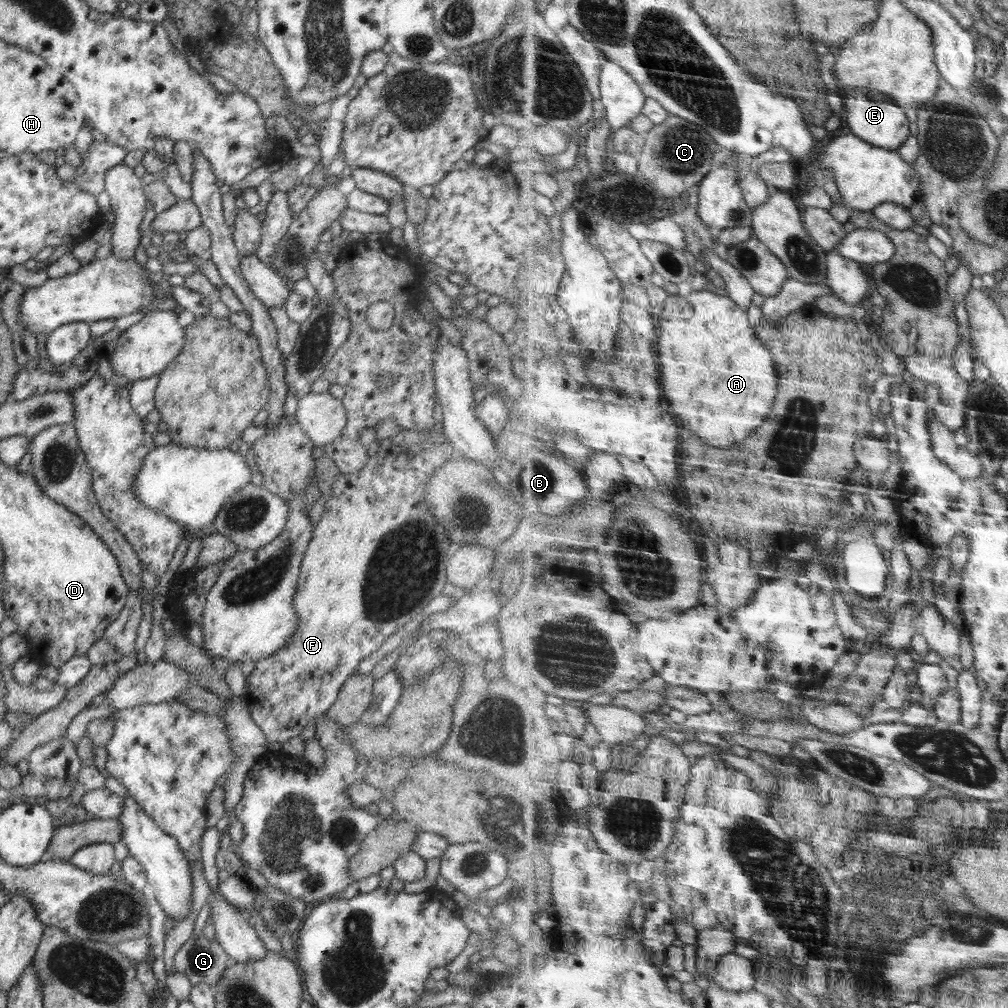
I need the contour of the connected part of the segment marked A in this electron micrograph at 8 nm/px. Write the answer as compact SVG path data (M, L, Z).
M707 289L700 290L699 293L692 293L692 295L688 295L688 297L682 296L682 298L680 298L680 296L670 296L664 309L661 310L658 316L661 335L658 344L658 355L662 372L664 372L664 380L662 380L662 382L664 382L666 396L672 398L672 404L674 404L674 406L667 404L669 408L672 408L672 411L676 412L682 420L686 420L686 426L688 426L688 428L692 428L702 440L706 440L707 443L712 446L730 448L750 438L755 431L767 421L770 414L772 414L772 406L774 406L774 402L776 402L776 394L778 394L780 380L778 380L778 372L776 372L778 362L774 359L774 353L761 341L757 335L757 329L750 324L747 308L742 307L733 298L715 294Z

